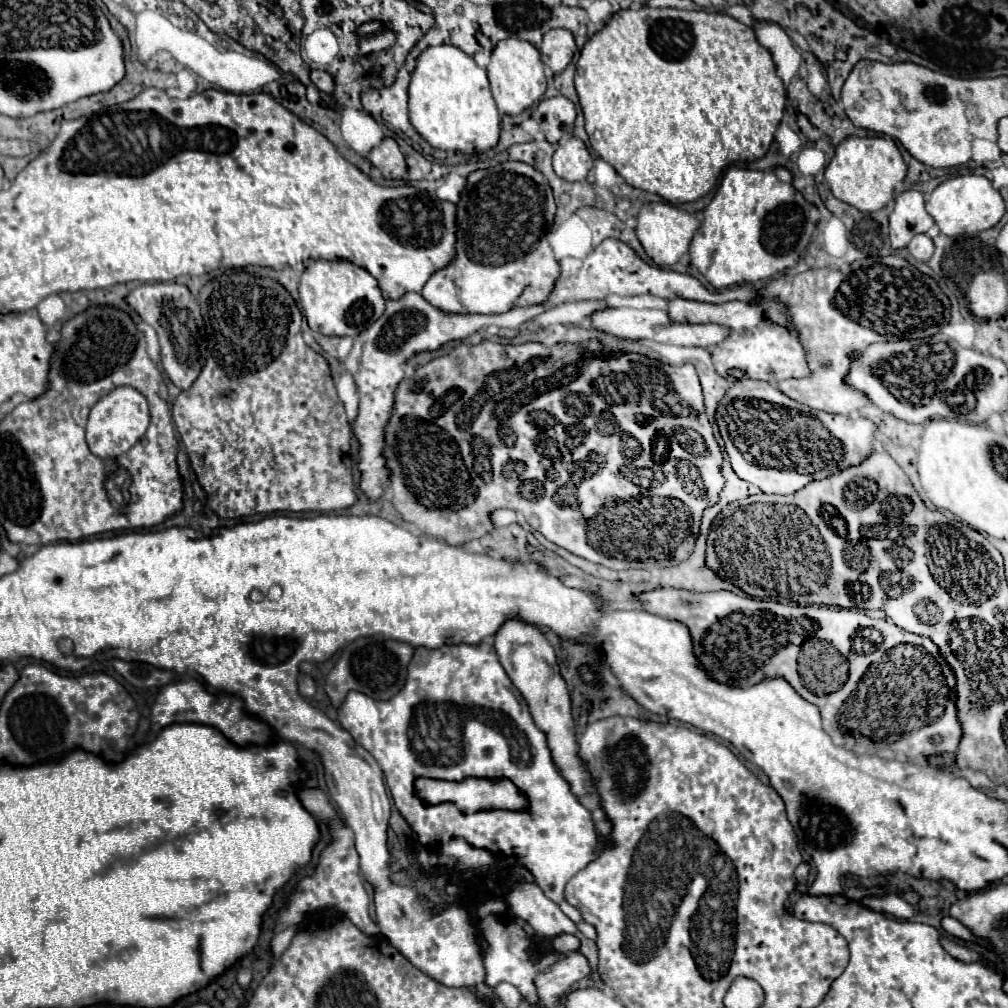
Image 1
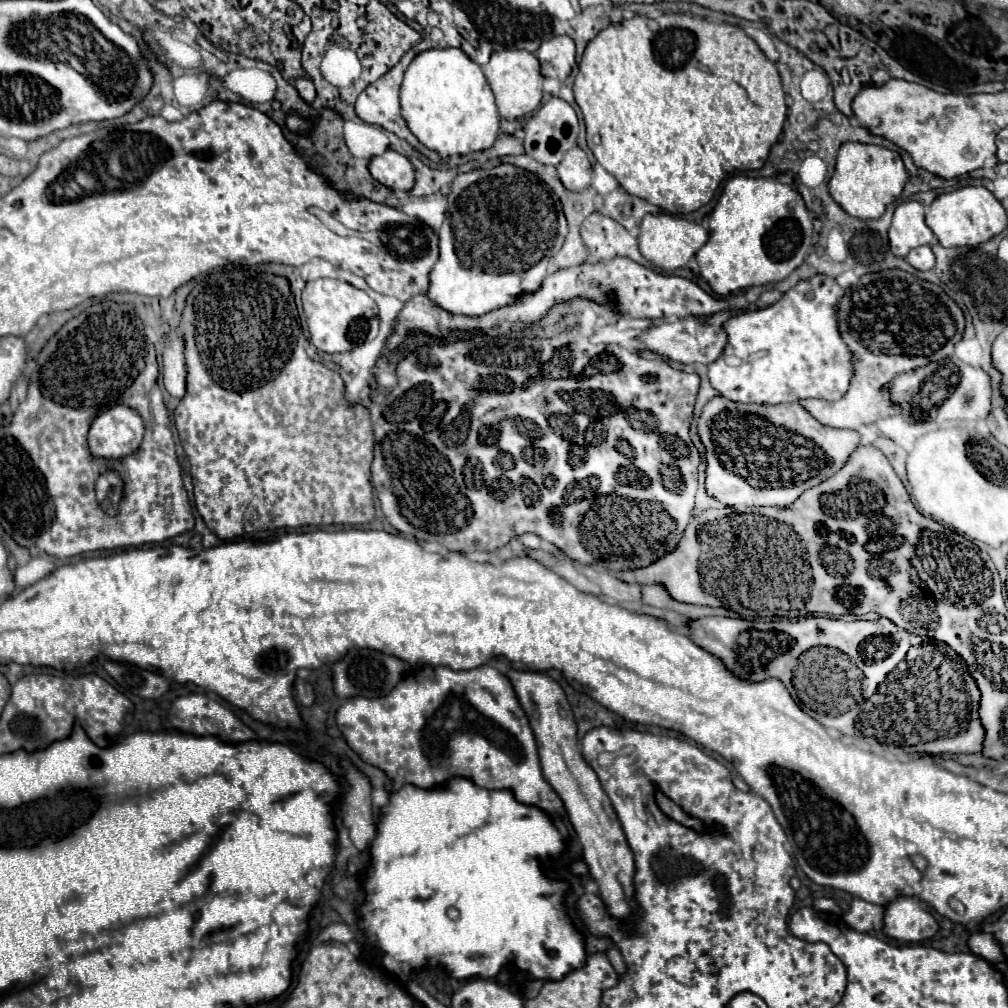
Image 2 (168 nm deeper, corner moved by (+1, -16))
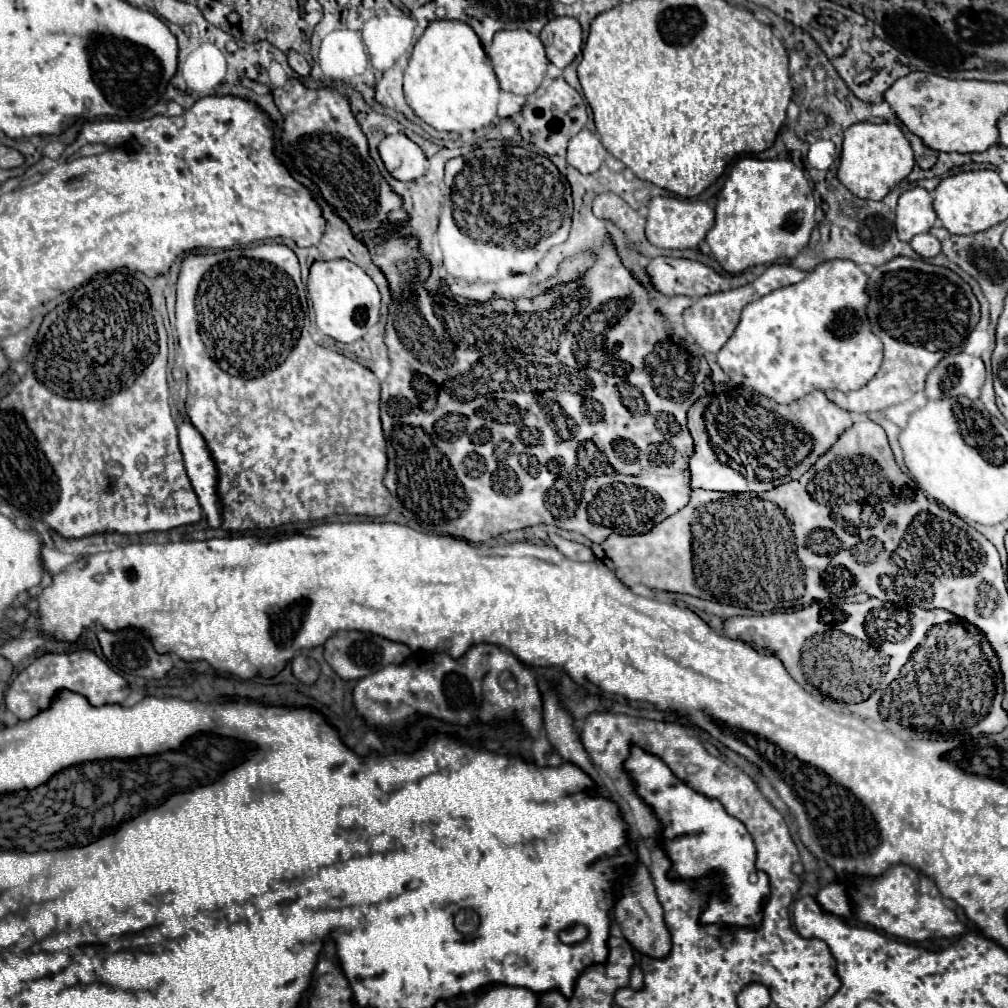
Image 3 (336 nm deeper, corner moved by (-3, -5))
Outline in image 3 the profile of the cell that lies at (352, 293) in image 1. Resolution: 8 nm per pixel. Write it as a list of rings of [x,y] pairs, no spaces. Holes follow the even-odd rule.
[[[346,259],[316,261],[308,275],[308,295],[312,299],[318,329],[340,343],[354,343],[364,337],[380,317],[378,287],[358,265]]]

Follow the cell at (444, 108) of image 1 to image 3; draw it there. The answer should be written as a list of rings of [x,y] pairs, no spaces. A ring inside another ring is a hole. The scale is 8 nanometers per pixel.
[[[434,21],[416,41],[404,73],[404,95],[412,111],[436,131],[478,131],[496,119],[500,85],[472,27],[462,21]]]

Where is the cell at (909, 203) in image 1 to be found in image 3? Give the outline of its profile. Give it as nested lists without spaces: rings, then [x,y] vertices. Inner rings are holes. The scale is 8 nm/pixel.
[[[914,187],[900,195],[894,221],[900,241],[912,241],[914,235],[928,233],[934,221],[936,213],[932,209],[932,195],[926,189]]]

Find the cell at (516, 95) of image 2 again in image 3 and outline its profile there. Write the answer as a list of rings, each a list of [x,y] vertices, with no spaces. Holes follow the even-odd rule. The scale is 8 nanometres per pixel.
[[[516,29],[516,31],[500,31],[494,35],[494,43],[488,51],[490,61],[494,65],[494,73],[498,77],[498,83],[504,91],[510,91],[514,95],[532,95],[536,93],[536,89],[540,87],[544,75],[546,75],[546,67],[548,67],[548,59],[544,53],[544,45],[542,41],[524,31],[524,29]]]

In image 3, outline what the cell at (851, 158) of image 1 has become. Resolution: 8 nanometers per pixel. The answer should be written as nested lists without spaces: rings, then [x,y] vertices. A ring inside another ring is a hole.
[[[856,123],[844,131],[838,179],[858,199],[884,199],[890,189],[912,171],[912,167],[912,147],[894,123]]]

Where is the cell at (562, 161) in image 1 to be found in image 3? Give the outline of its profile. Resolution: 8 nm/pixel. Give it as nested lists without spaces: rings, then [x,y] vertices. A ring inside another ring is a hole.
[[[582,129],[576,137],[570,139],[566,161],[580,173],[590,175],[600,169],[604,155],[606,155],[606,149],[602,147],[598,135],[590,133],[588,129]]]

